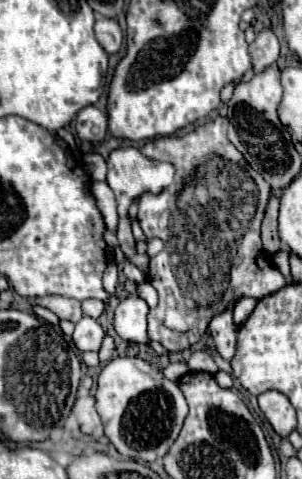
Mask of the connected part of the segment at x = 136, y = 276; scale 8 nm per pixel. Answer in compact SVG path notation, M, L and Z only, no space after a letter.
M125 261L125 265L123 265L123 273L125 273L125 277L127 277L129 281L133 281L133 283L143 283L143 281L145 281L145 275L143 275L135 265L131 265L129 261Z

